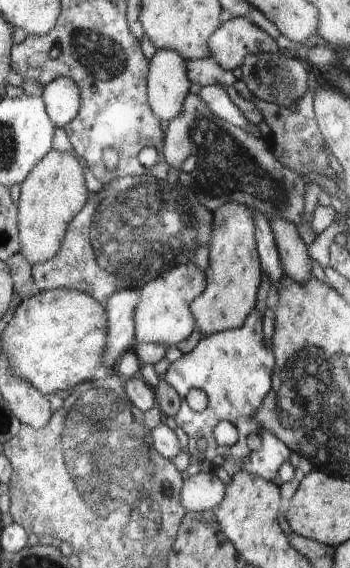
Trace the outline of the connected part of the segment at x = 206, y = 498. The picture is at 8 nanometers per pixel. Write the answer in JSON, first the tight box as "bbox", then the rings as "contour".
{"bbox":[183,471,225,511],"contour":[[[199,471],[183,487],[183,505],[187,511],[214,510],[224,499],[225,485],[213,471]]]}

